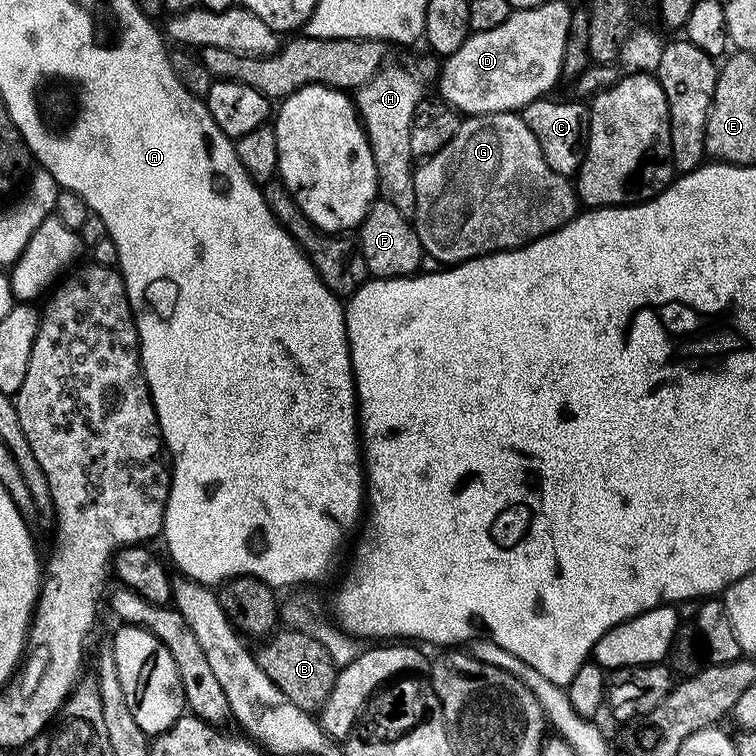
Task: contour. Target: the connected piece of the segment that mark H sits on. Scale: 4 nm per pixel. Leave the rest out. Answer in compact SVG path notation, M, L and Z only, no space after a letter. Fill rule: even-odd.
M385 66L374 78L370 78L370 82L366 82L354 92L356 111L360 114L360 122L364 125L370 150L374 154L379 195L386 202L398 206L398 210L402 210L402 214L409 218L415 217L416 214L410 130L418 119L416 107L420 104L419 82L421 83L417 73L412 72L407 72L404 68Z

